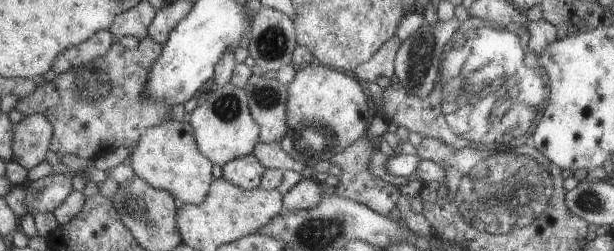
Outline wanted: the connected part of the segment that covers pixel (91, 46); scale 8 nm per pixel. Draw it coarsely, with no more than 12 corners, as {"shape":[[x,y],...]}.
{"shape":[[99,30],[54,58],[57,74],[78,69],[106,54],[113,44],[109,30]]}

